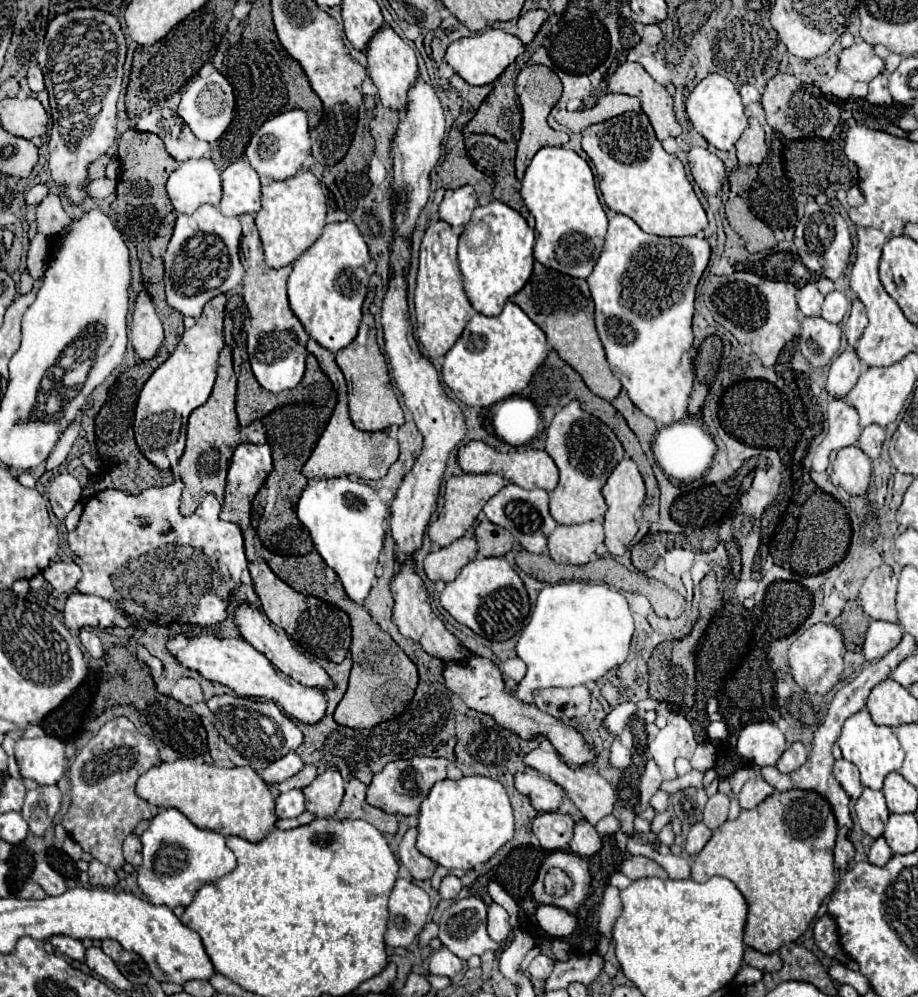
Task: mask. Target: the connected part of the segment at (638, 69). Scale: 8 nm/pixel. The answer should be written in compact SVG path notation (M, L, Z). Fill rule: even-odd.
M623 63L611 75L609 89L613 93L633 95L641 101L641 107L649 117L659 141L677 137L681 133L681 125L673 113L671 95L639 63Z

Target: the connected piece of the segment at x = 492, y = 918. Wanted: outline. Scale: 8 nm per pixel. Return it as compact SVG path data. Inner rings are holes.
M491 903L489 907L489 913L487 913L487 933L493 941L501 943L507 935L509 935L509 915L507 911L497 905L497 903Z

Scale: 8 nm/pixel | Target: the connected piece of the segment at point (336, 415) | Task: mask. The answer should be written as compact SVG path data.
M309 339L307 351L313 353L323 369L323 373L331 379L335 391L337 391L337 407L333 409L331 421L327 429L323 431L317 447L313 449L309 461L303 467L305 477L347 477L347 475L357 475L359 479L381 479L387 475L389 467L397 461L399 457L399 443L391 439L387 433L377 431L377 433L365 433L353 427L349 419L349 409L347 409L347 387L341 369L335 363L335 357L329 349L321 347L315 339Z

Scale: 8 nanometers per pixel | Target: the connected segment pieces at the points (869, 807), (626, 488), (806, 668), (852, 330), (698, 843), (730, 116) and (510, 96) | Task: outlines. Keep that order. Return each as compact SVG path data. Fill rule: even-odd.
M863 789L861 797L855 803L855 813L857 813L861 829L867 835L871 835L873 839L883 835L883 827L885 827L887 817L889 817L883 791Z
M625 457L623 461L619 461L619 465L613 469L613 473L609 475L605 487L603 487L603 497L607 501L607 513L605 513L605 545L609 549L609 553L613 557L619 557L627 551L631 539L637 535L637 521L635 521L635 513L637 509L641 509L643 499L645 499L645 485L643 479L637 471L637 465Z
M825 623L809 627L791 647L789 647L789 665L791 675L799 687L807 693L827 693L833 685L839 683L843 673L843 635Z
M855 299L853 305L851 305L851 315L849 315L849 319L847 319L845 327L843 327L845 329L845 337L847 337L847 341L849 341L851 347L861 339L865 327L867 327L865 305L859 299Z
M695 823L695 825L691 827L691 831L689 831L689 835L687 835L685 851L687 851L691 857L695 857L695 855L705 847L705 843L709 841L709 837L711 837L711 831L709 831L703 823Z
M723 75L705 77L687 97L685 101L687 117L693 123L695 131L707 139L707 143L719 151L731 151L743 129L747 127L747 117L743 113L743 103L737 87Z
M512 64L507 68L505 73L499 75L499 79L493 83L495 89L489 93L485 103L481 103L479 111L475 117L467 123L463 133L489 134L501 141L515 141L517 133L521 131L521 109L517 105L517 95L515 92L515 80L519 72L515 72L515 65Z

